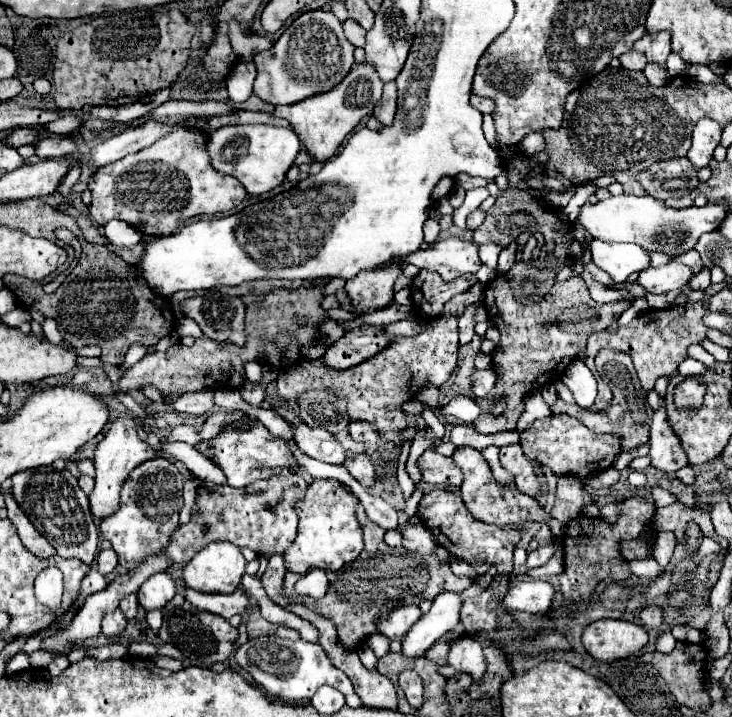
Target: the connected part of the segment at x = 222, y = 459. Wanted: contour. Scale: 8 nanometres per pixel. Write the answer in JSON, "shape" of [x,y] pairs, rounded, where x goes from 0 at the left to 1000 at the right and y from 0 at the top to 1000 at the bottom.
{"shape":[[[340,583],[340,589],[332,597],[310,597],[302,605],[291,608],[283,614],[286,622],[291,625],[291,647],[299,650],[310,667],[310,675],[318,681],[332,681],[354,667],[365,667],[370,661],[373,653],[378,650],[392,650],[392,653],[403,653],[406,644],[398,633],[398,628],[389,622],[389,616],[381,608],[367,605],[367,600],[348,583]]]}

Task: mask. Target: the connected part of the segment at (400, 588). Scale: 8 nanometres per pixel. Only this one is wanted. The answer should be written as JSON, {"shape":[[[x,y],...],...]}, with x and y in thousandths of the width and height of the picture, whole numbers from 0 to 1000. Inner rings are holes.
{"shape":[[[490,706],[488,711],[490,728],[496,731],[496,748],[499,748],[499,764],[496,773],[490,773],[490,792],[469,792],[460,798],[447,798],[449,803],[449,823],[441,834],[428,837],[428,834],[414,834],[406,831],[403,826],[389,826],[395,840],[417,840],[422,848],[428,848],[433,856],[441,856],[441,862],[452,865],[460,876],[463,895],[474,907],[485,907],[490,895],[496,898],[507,884],[515,881],[515,865],[520,859],[529,859],[534,851],[545,845],[545,840],[567,840],[575,842],[578,837],[594,837],[600,826],[608,820],[619,826],[633,826],[641,820],[646,812],[641,806],[627,806],[613,795],[613,784],[602,784],[594,778],[594,773],[575,778],[567,775],[551,762],[534,764],[526,759],[523,748],[526,739],[510,731],[496,709]],[[589,795],[611,795],[605,798],[589,798]]]}

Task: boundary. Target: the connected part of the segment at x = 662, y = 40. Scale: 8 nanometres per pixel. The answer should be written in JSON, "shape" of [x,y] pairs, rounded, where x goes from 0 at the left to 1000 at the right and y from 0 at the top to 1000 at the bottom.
{"shape":[[[898,45],[898,47],[881,47],[876,56],[870,56],[865,70],[873,70],[881,75],[884,85],[900,89],[908,95],[908,84],[917,75],[917,61],[914,61],[914,47],[911,45]]]}

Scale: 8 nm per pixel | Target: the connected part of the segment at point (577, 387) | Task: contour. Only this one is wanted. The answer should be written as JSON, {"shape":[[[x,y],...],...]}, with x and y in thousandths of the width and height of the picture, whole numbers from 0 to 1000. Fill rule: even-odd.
{"shape":[[[783,502],[775,510],[766,533],[783,547],[783,555],[794,569],[805,572],[810,566],[813,552],[816,552],[816,533],[813,533],[813,524],[807,522],[807,516],[796,505]]]}

